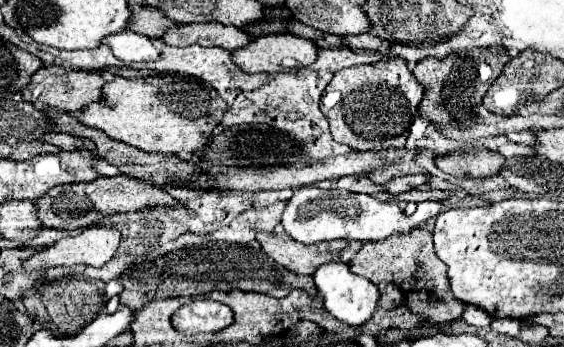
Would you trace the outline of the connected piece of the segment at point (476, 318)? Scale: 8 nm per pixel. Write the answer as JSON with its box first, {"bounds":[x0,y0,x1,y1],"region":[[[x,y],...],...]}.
{"bounds":[461,304,491,328],"region":[[[465,304],[461,320],[471,324],[471,326],[477,326],[477,328],[483,328],[483,326],[491,324],[491,318],[479,306],[473,306],[473,304]]]}

